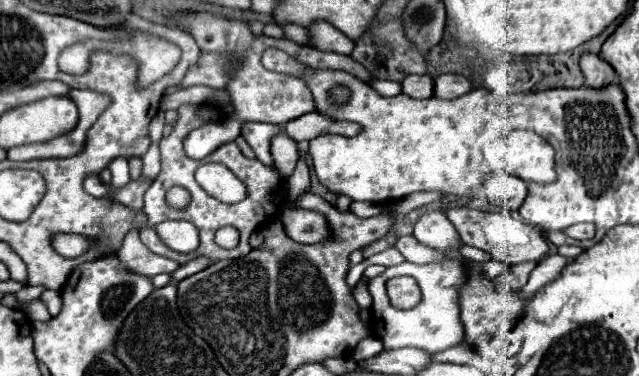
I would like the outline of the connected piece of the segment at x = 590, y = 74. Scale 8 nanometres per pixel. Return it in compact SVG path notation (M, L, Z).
M584 52L580 56L580 68L584 72L584 78L586 78L586 86L594 86L594 88L600 88L604 84L612 84L616 80L616 72L610 64L606 64L598 54L590 54L590 52Z

